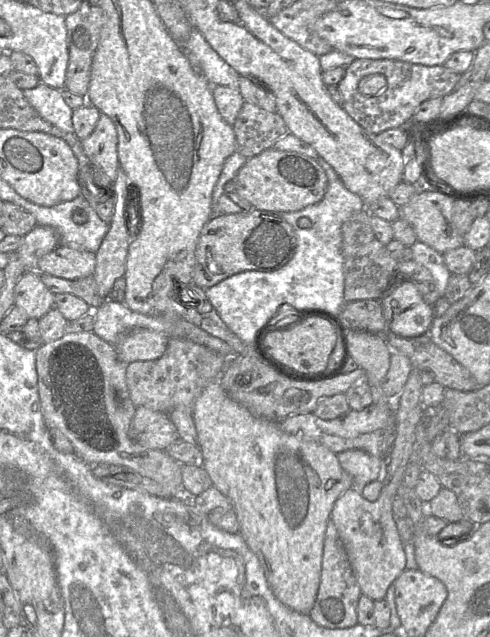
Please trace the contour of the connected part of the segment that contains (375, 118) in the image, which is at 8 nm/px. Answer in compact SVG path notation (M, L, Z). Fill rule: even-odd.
M356 59L346 67L345 76L337 84L342 94L341 107L366 131L379 134L385 130L403 127L424 101L451 93L461 75L444 65L425 66L391 59ZM367 75L385 76L386 88L379 95L366 96L358 91L359 81Z

